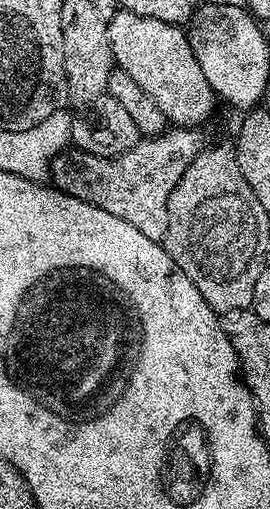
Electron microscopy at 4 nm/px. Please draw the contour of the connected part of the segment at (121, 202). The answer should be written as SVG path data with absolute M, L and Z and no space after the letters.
M191 126L165 128L160 134L141 137L134 148L116 155L115 158L85 154L82 150L69 148L52 161L51 185L86 204L102 208L102 212L110 212L110 216L118 216L118 220L126 220L126 224L134 224L134 228L138 228L142 236L150 236L152 242L160 242L166 236L168 227L170 192L174 192L178 180L182 180L182 172L186 172L186 168L190 168L193 160L205 149L206 141L204 142L202 131L203 129Z

